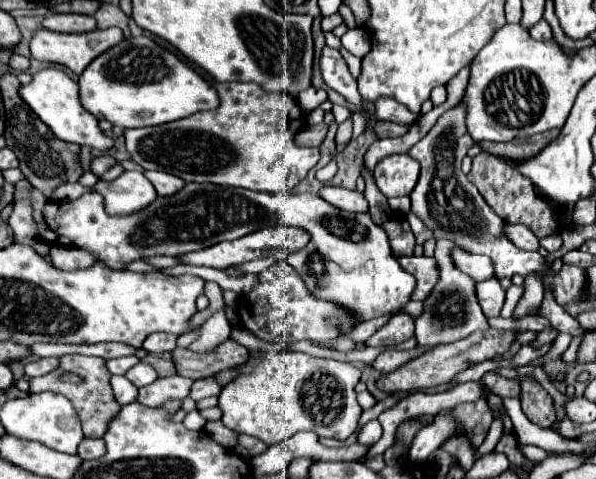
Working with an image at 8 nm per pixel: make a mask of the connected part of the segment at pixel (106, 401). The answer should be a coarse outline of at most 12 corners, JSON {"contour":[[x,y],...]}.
{"contour":[[69,354],[57,372],[85,378],[61,388],[51,372],[31,378],[31,392],[71,400],[87,438],[101,438],[121,408],[103,358]]}

